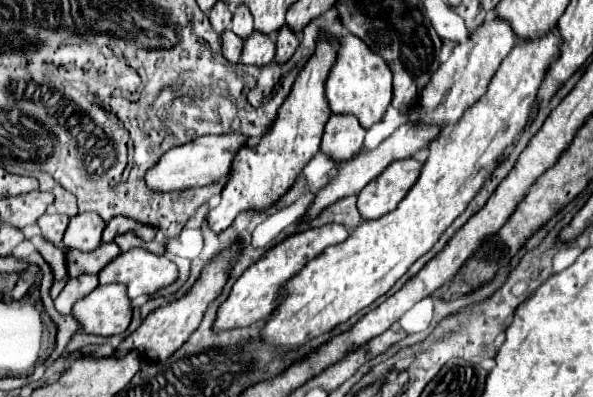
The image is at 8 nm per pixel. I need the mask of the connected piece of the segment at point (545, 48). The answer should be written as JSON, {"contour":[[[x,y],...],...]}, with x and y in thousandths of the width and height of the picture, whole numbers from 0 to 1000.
{"contour":[[[938,68],[897,103],[870,103],[870,113],[847,154],[843,174],[830,194],[830,209],[823,214],[820,234],[803,254],[803,264],[796,264],[796,275],[789,275],[789,285],[782,285],[782,295],[759,330],[742,335],[742,345],[725,360],[722,401],[712,416],[708,446],[695,466],[688,491],[675,506],[675,516],[641,552],[614,557],[610,567],[604,567],[580,612],[546,627],[546,637],[526,652],[499,698],[486,708],[479,753],[472,758],[465,783],[449,804],[449,824],[442,829],[445,854],[462,864],[472,889],[513,869],[526,849],[536,849],[563,829],[570,814],[587,809],[597,788],[631,763],[691,678],[691,668],[705,647],[722,637],[728,617],[742,602],[742,592],[762,567],[762,557],[776,537],[782,537],[796,496],[803,496],[803,481],[816,471],[820,451],[836,426],[840,401],[867,365],[874,340],[894,310],[911,209],[917,204],[917,184],[924,184],[924,164],[938,154],[938,134],[944,134],[944,83],[938,83]]]}

